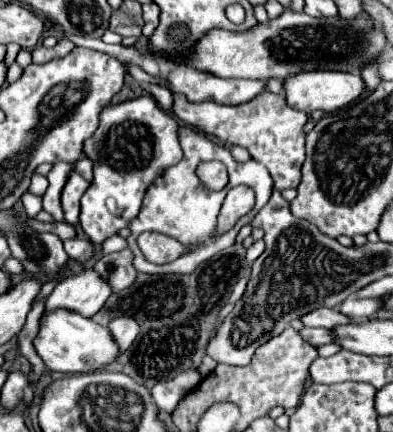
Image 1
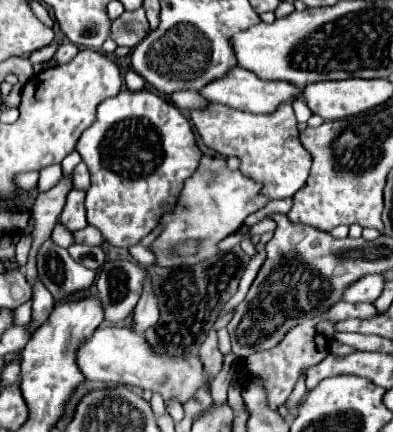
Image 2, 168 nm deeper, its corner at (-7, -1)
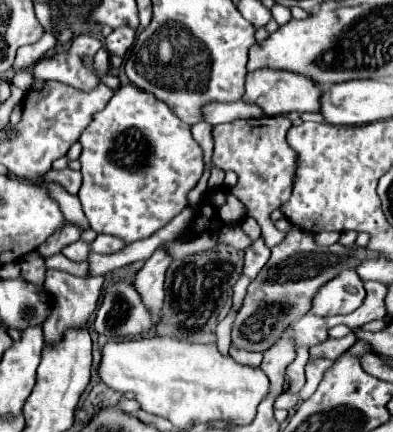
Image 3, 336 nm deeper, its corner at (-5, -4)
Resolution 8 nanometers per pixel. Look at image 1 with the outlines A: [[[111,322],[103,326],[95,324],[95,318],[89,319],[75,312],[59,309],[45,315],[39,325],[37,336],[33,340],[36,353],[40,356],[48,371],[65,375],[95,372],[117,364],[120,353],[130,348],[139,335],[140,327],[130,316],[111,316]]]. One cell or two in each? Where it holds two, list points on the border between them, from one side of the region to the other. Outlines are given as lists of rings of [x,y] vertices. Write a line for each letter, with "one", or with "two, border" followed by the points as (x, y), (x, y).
A: two, border (106, 323), (108, 330), (119, 346), (120, 352)

